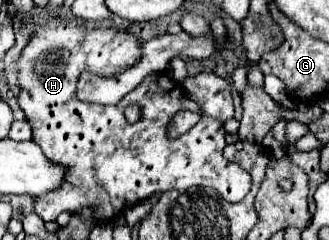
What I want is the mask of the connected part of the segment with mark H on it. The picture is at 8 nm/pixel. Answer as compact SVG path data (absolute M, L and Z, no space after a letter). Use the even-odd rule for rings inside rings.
M59 16L49 18L43 24L39 22L33 24L33 36L17 60L17 80L19 80L17 102L27 116L27 122L31 124L33 142L41 146L43 154L53 164L65 168L65 180L55 192L35 196L33 210L43 222L57 220L61 212L77 214L79 218L91 224L111 222L117 216L121 216L127 208L151 198L153 194L163 194L167 190L215 188L227 202L233 202L233 204L241 202L251 190L249 172L245 172L239 164L229 162L223 156L225 128L219 120L211 118L211 126L193 126L181 138L175 138L175 140L167 138L167 124L175 112L191 110L199 114L201 110L197 102L193 102L183 94L183 86L177 80L165 76L165 72L147 76L131 94L127 94L115 106L81 102L77 98L77 81L83 72L106 78L119 74L121 70L133 66L139 60L141 44L143 40L139 40L129 30L121 30L121 28L87 30L79 26L75 20L59 18ZM133 102L141 104L141 110L143 110L143 118L137 124L129 124L123 114L125 108Z

